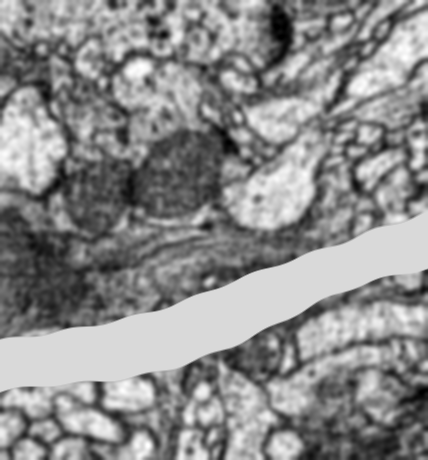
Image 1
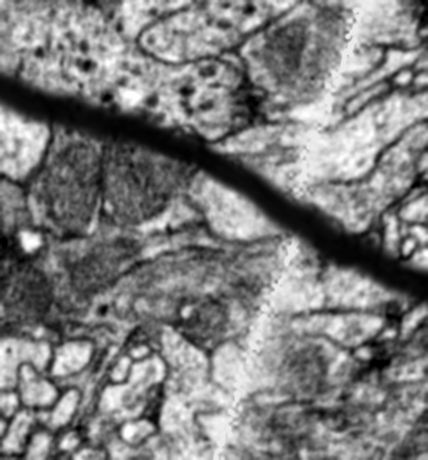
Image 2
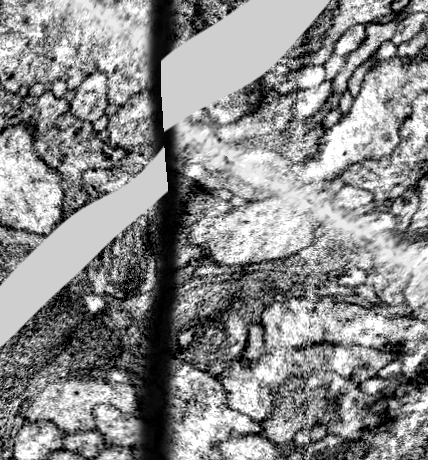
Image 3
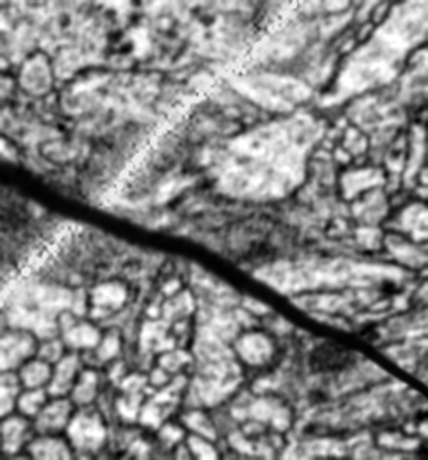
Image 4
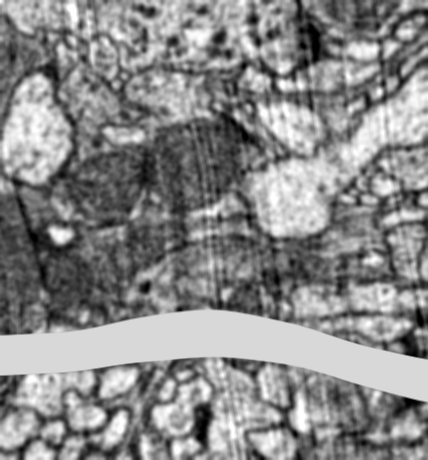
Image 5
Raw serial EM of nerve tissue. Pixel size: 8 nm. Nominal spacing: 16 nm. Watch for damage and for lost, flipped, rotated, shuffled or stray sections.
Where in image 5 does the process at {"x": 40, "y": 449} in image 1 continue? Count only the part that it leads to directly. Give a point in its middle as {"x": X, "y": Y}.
{"x": 37, "y": 456}

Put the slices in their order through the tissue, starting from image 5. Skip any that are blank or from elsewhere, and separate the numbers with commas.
5, 2, 3, 4, 1

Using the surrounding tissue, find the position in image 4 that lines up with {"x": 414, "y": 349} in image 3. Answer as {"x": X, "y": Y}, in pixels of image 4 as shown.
{"x": 402, "y": 287}

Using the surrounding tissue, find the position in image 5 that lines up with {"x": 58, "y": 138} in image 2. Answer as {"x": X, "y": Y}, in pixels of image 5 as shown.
{"x": 82, "y": 150}

